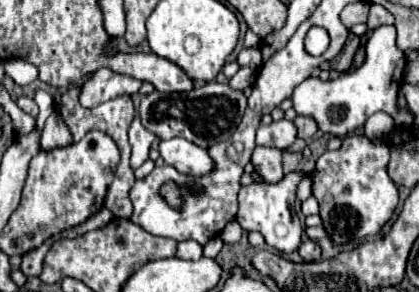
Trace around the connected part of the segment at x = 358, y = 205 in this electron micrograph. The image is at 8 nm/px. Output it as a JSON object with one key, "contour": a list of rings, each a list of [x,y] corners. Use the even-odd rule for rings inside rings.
{"contour":[[[361,133],[349,135],[337,151],[325,151],[311,173],[311,191],[321,207],[323,227],[335,243],[365,239],[381,231],[397,207],[397,187],[387,175],[389,147],[375,145]]]}

